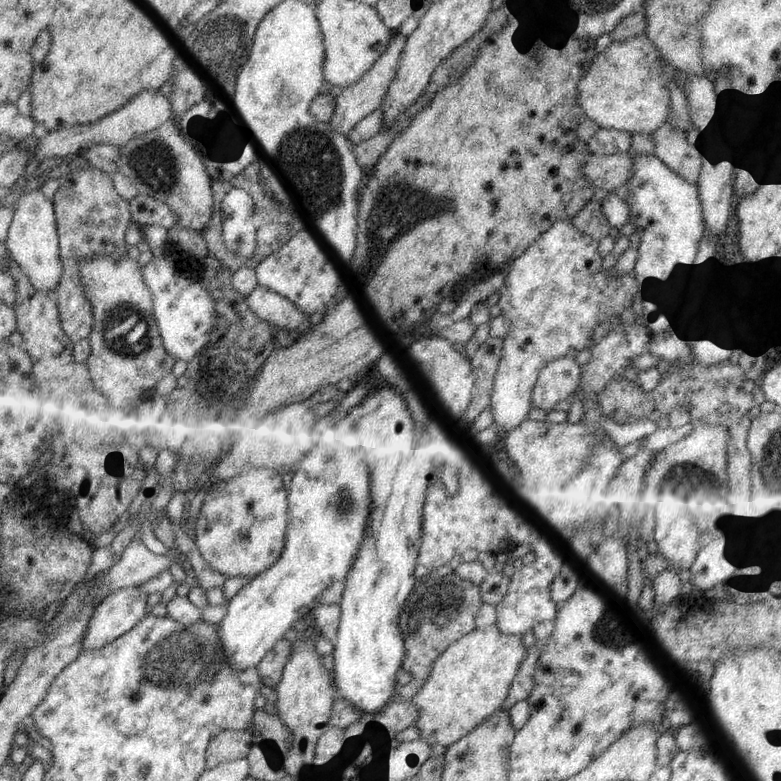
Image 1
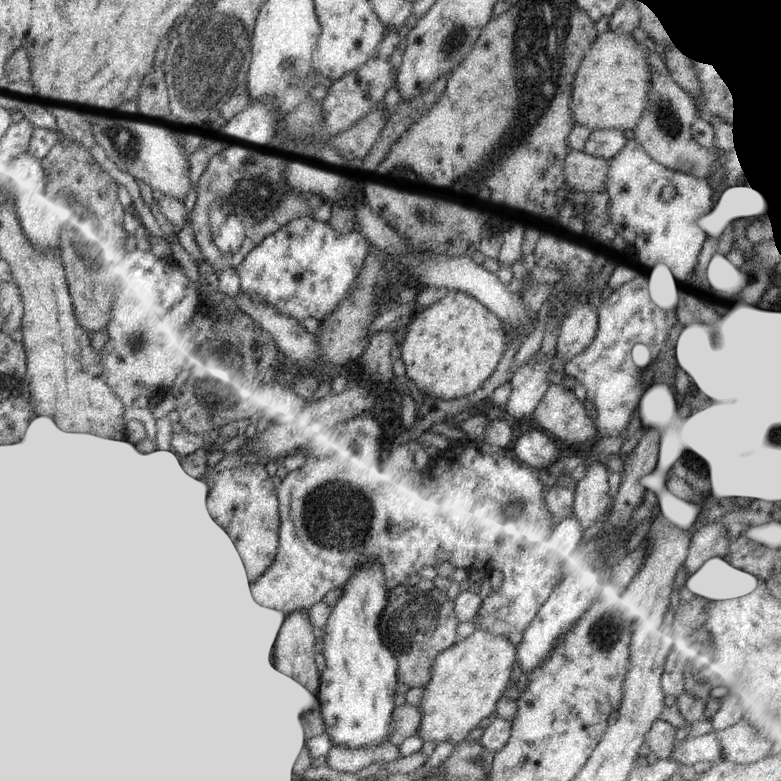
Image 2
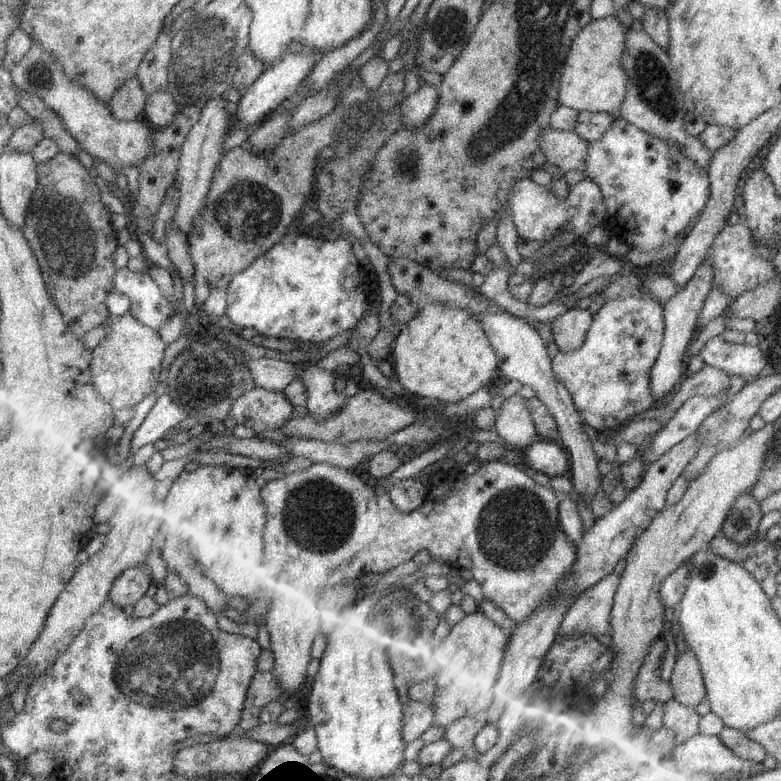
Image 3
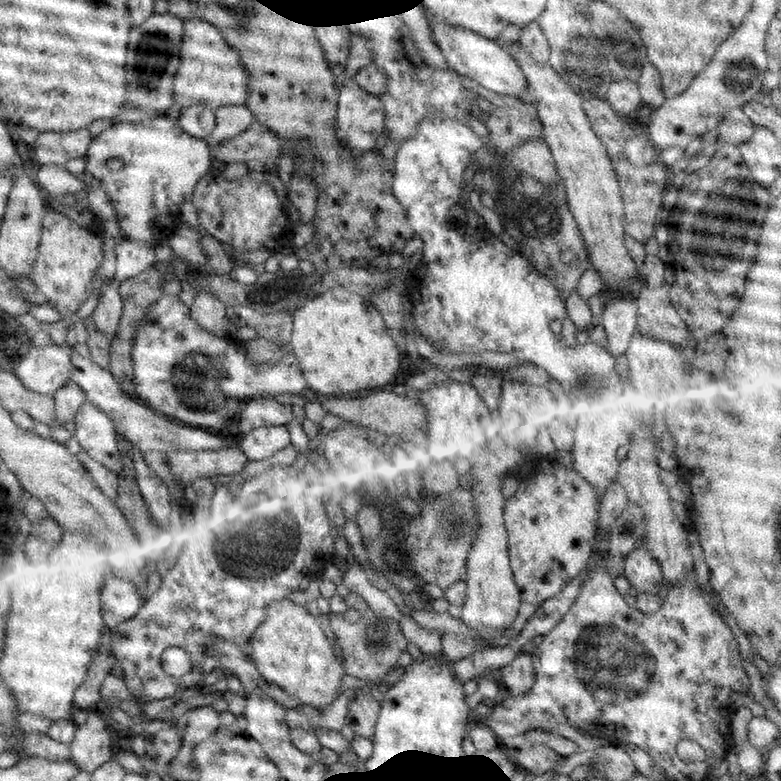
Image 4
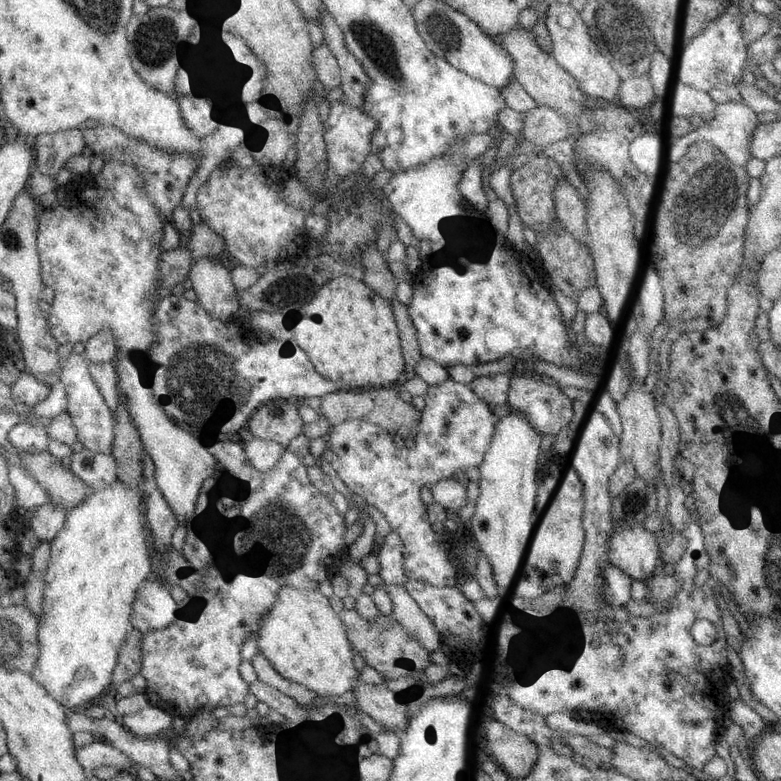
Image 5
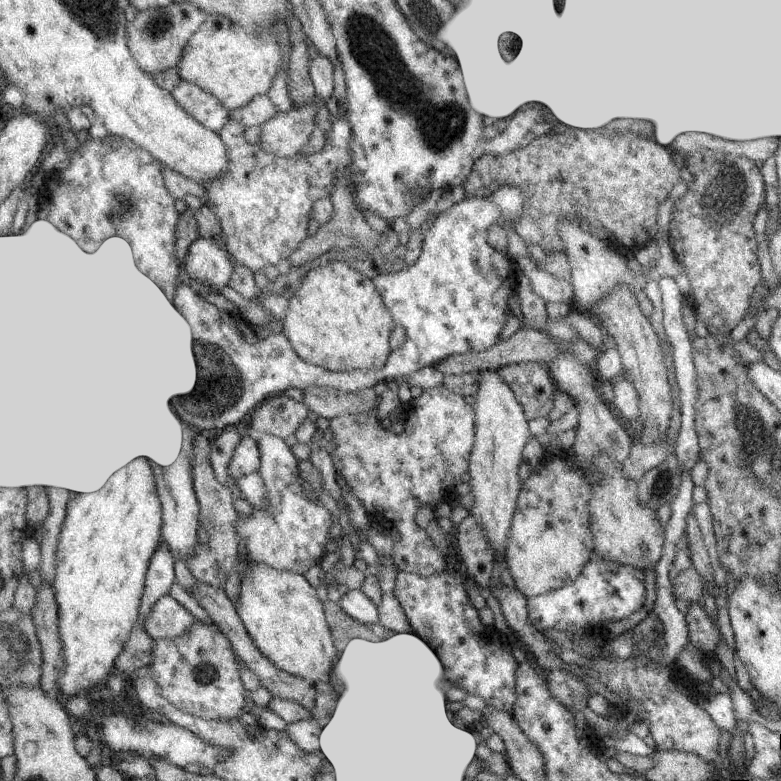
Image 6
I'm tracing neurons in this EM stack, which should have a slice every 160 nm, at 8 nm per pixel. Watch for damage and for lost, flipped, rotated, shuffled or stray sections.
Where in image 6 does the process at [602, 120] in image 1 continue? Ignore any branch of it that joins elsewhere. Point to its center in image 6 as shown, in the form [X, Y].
[223, 59]

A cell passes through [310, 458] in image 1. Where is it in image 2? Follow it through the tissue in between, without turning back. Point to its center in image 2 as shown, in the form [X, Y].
[334, 518]

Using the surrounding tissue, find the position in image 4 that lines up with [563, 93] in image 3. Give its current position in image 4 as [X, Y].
[219, 94]

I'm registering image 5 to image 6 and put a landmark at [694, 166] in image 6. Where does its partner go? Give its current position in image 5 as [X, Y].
[676, 161]

